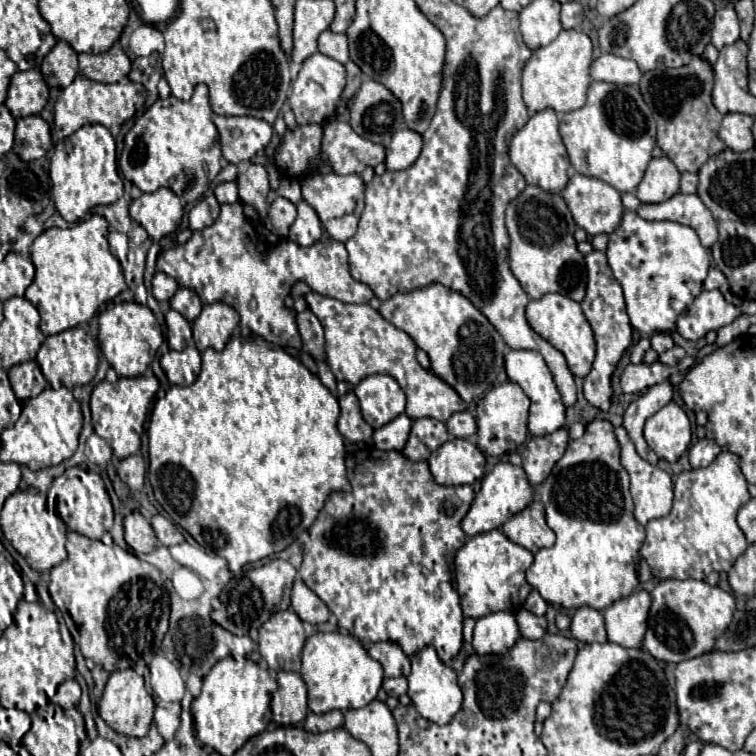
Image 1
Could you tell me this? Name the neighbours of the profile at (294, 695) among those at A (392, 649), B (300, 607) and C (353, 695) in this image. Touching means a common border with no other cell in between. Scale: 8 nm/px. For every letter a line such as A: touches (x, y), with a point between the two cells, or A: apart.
A: apart
B: apart
C: touches (306, 690)

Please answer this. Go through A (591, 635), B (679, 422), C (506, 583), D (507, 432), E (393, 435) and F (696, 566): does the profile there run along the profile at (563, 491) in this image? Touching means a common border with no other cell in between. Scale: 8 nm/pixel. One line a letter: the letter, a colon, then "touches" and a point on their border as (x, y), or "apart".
A: touches (590, 607)
B: apart
C: touches (526, 572)
D: apart
E: apart
F: touches (642, 542)

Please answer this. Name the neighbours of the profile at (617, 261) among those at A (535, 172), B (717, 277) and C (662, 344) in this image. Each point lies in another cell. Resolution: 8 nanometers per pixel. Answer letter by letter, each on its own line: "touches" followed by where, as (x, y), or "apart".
A: apart
B: touches (705, 277)
C: touches (659, 331)

